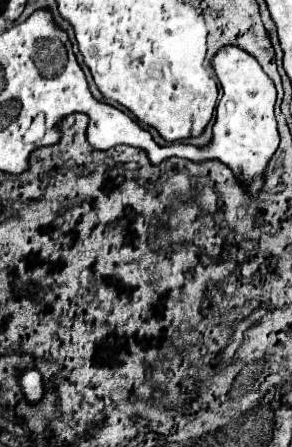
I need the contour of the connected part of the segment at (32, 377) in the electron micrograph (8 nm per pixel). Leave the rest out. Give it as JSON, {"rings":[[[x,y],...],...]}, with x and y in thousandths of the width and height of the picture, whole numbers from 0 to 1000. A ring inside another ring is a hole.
{"rings":[[[86,830],[72,843],[72,866],[79,879],[92,888],[92,897],[120,902],[127,893],[147,888],[147,852],[140,852],[140,834],[134,830]]]}

